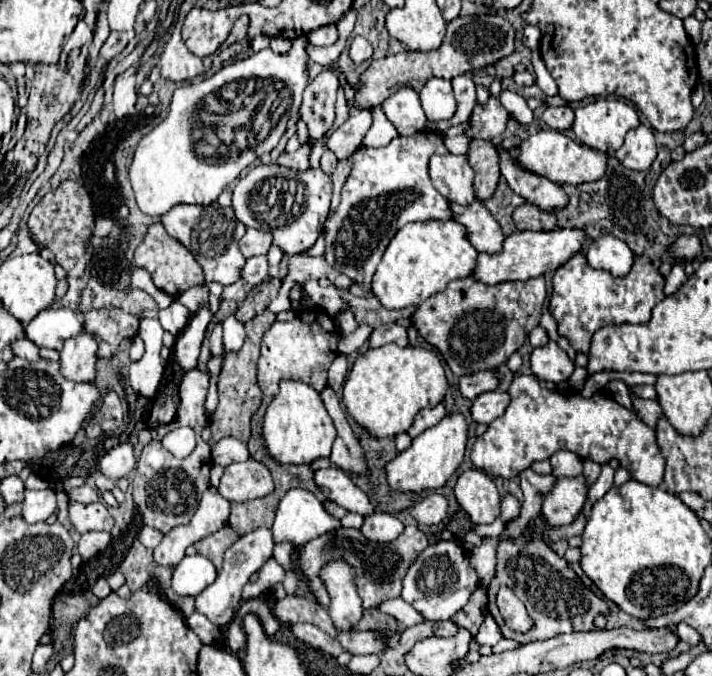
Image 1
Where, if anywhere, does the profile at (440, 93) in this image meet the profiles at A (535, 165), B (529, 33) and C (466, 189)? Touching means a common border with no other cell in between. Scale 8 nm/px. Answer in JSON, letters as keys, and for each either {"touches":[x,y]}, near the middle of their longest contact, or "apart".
{"A":"apart","B":"apart","C":"apart"}

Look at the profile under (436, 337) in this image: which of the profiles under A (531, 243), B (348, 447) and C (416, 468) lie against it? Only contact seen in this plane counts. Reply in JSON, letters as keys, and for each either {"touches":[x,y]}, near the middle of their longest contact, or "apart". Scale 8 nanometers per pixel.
{"A":{"touches":[504,281]},"B":"apart","C":"apart"}

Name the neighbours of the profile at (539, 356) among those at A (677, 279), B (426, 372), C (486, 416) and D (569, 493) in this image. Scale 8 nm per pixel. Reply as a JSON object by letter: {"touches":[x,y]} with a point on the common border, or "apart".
{"A":"apart","B":"apart","C":"apart","D":"apart"}

